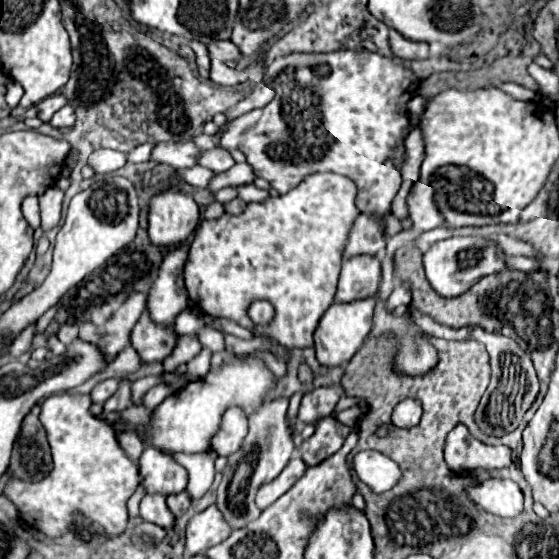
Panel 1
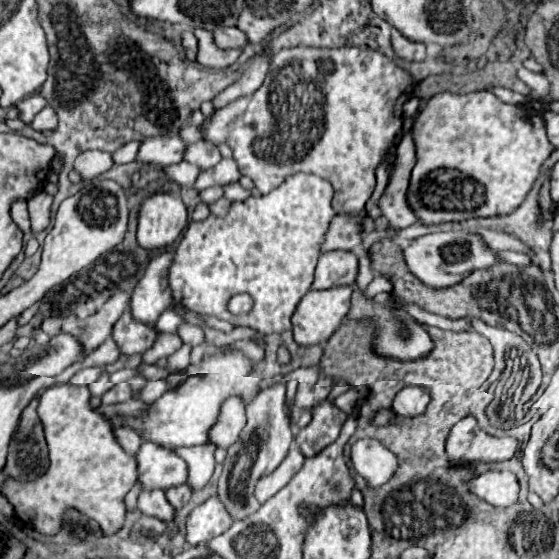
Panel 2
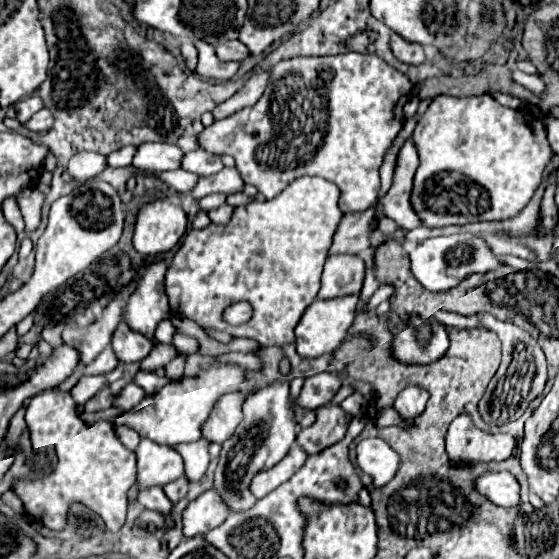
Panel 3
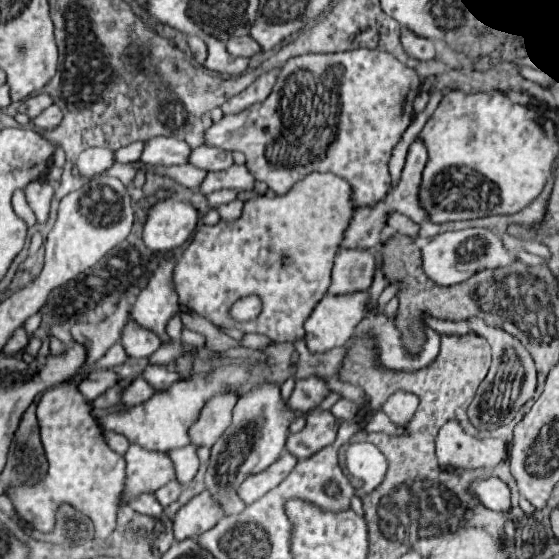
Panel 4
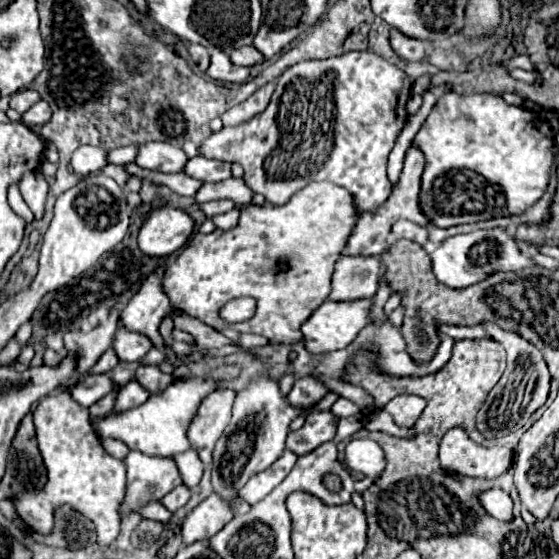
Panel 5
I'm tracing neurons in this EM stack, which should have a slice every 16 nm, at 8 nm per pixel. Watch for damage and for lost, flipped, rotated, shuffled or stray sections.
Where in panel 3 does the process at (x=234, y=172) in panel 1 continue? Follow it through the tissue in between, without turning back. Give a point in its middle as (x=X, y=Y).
(x=227, y=181)

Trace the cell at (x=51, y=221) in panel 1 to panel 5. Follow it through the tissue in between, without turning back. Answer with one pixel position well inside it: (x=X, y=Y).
(x=34, y=189)

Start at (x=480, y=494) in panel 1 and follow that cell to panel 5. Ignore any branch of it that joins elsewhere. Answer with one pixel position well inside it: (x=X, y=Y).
(x=497, y=504)

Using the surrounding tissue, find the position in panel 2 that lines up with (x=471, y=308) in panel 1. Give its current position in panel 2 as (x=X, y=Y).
(x=467, y=301)

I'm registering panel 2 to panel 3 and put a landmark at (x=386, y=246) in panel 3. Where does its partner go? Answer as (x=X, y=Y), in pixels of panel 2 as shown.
(x=380, y=243)

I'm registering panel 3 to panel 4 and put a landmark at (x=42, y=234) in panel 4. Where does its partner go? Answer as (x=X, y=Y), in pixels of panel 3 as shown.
(x=32, y=238)

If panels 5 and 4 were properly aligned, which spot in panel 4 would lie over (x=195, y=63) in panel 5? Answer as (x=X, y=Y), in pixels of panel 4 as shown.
(x=192, y=55)

